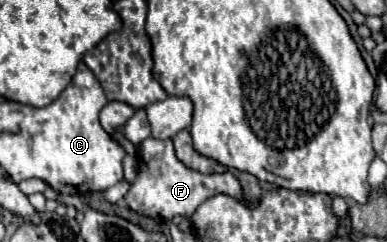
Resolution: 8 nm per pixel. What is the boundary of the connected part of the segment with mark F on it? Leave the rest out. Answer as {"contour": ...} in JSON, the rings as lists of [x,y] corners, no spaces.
{"contour":[[[147,138],[137,146],[139,152],[139,170],[135,180],[131,182],[129,192],[125,194],[125,204],[141,216],[149,216],[153,220],[173,220],[173,216],[191,216],[199,204],[207,198],[223,192],[235,196],[243,202],[241,184],[233,174],[201,174],[189,170],[181,164],[173,152],[171,140],[155,140]]]}

